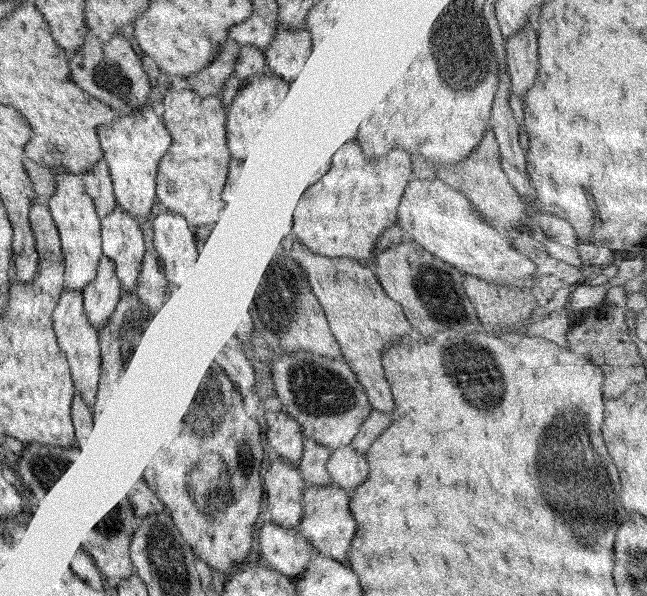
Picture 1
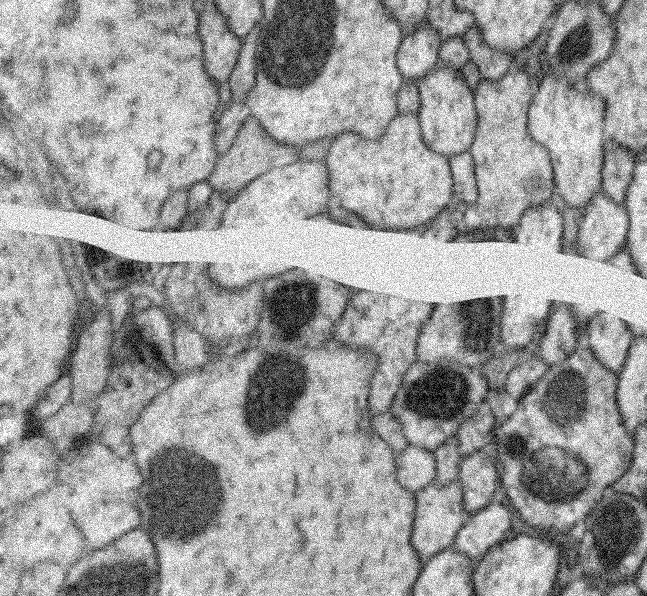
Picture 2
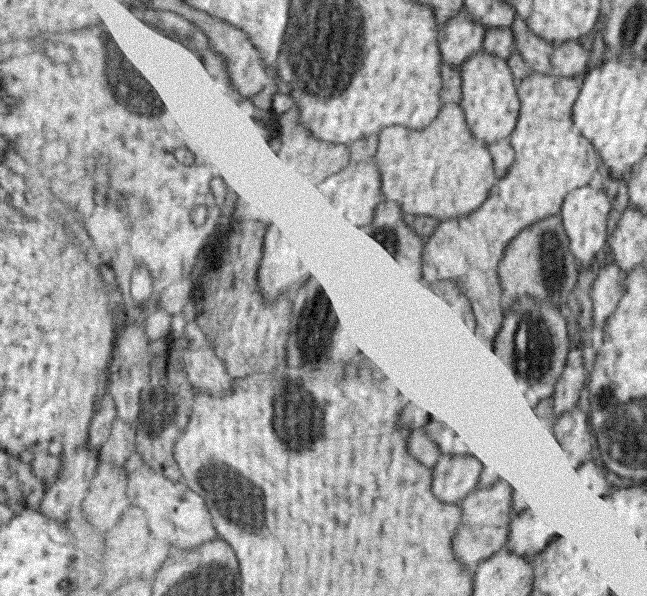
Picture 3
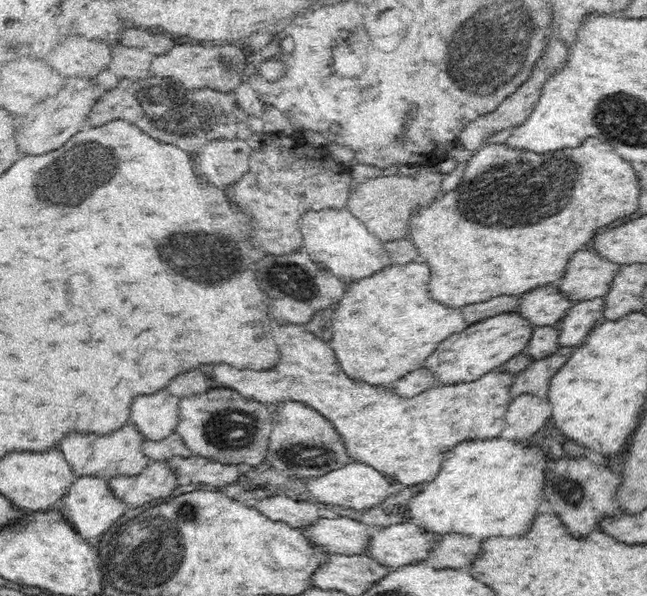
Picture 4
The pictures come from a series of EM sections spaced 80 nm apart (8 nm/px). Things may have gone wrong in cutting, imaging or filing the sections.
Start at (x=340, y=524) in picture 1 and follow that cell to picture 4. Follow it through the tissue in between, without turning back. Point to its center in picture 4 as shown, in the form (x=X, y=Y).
(x=121, y=454)

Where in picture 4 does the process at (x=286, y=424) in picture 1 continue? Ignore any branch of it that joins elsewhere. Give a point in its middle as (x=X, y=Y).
(x=201, y=473)

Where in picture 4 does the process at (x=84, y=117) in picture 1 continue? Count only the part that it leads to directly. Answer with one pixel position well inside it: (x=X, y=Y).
(x=577, y=580)

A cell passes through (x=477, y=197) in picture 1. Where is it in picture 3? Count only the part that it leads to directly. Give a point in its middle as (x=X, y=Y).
(x=306, y=162)

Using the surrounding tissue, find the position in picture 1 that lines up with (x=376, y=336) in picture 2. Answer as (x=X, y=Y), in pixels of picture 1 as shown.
(x=362, y=319)

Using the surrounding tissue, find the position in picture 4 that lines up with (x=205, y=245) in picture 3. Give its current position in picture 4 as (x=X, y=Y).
(x=312, y=137)

